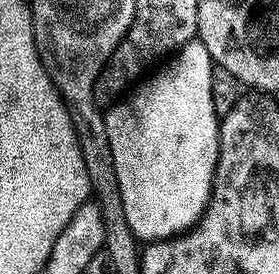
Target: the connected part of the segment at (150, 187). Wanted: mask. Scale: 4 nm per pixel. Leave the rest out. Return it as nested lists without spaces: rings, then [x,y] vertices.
[[[196,39],[188,41],[161,67],[161,73],[154,77],[146,76],[136,88],[126,92],[104,110],[107,139],[111,139],[111,155],[115,159],[115,179],[123,199],[123,215],[127,215],[127,227],[131,227],[141,243],[178,237],[180,233],[188,233],[189,228],[197,224],[197,220],[209,208],[219,159],[221,127],[212,102],[214,64],[207,47],[203,47],[203,43]]]

